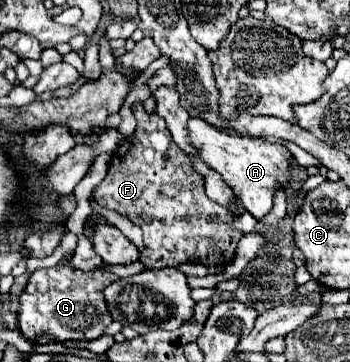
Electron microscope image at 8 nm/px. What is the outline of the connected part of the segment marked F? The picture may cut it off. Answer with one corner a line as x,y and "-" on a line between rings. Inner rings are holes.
141,102
131,106
137,128
121,142
111,156
111,166
105,180
95,188
95,200
107,208
127,216
143,230
141,262
145,268
165,268
181,264
205,264
213,268
227,266
237,256
237,244
243,232
233,228
233,222
245,212
239,200
231,208
213,202
205,194
205,178
193,168
191,156
173,146
167,152
153,148
151,140
171,140
165,122
147,114

